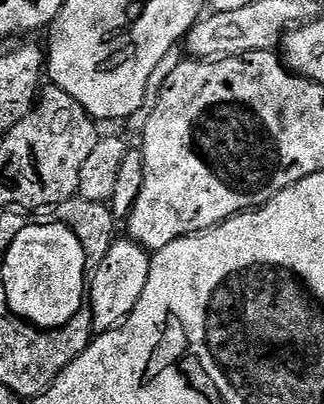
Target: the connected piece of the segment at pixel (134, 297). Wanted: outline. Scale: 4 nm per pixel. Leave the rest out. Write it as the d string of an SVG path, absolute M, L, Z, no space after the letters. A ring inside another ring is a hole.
M119 239L115 241L103 261L94 266L95 278L93 276L90 278L89 288L93 307L93 329L96 334L119 328L133 311L133 307L137 307L145 291L145 285L149 283L151 258L152 254L138 241Z

